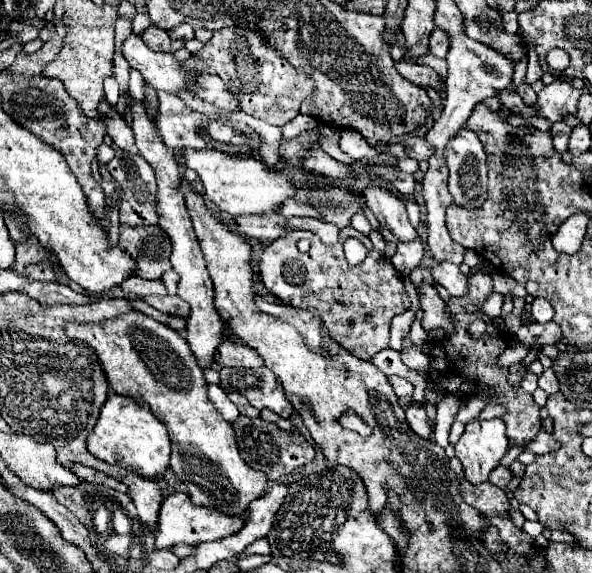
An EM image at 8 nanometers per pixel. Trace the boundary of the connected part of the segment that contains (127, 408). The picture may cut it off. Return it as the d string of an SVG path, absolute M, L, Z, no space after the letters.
M111 393L101 407L101 415L91 435L87 437L87 451L105 463L119 465L135 471L141 477L153 479L169 467L171 443L165 425L151 413L147 403L127 395Z

